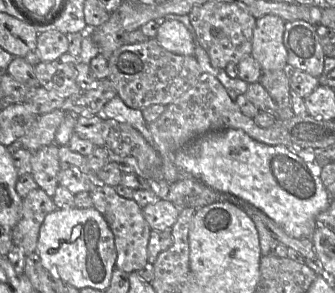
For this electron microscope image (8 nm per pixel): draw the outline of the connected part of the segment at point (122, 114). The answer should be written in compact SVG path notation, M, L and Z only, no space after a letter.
M118 95L108 101L97 116L103 120L114 119L131 125L155 147L152 134L149 131L148 123L143 118L141 110L127 106Z

